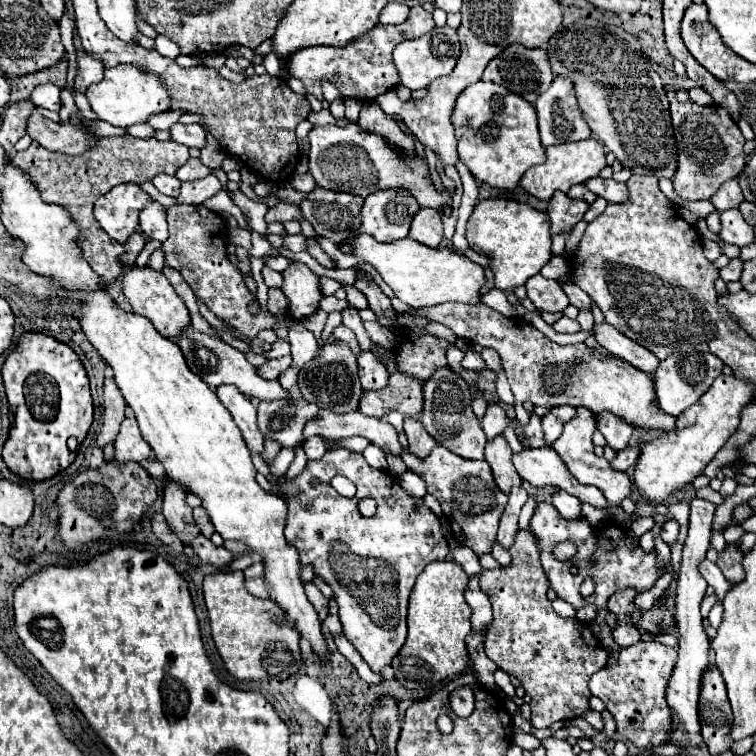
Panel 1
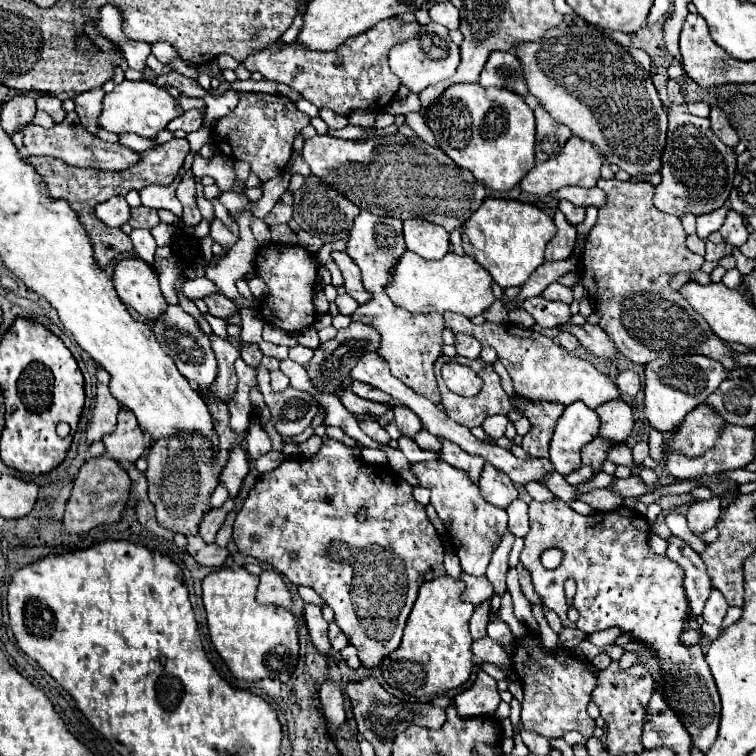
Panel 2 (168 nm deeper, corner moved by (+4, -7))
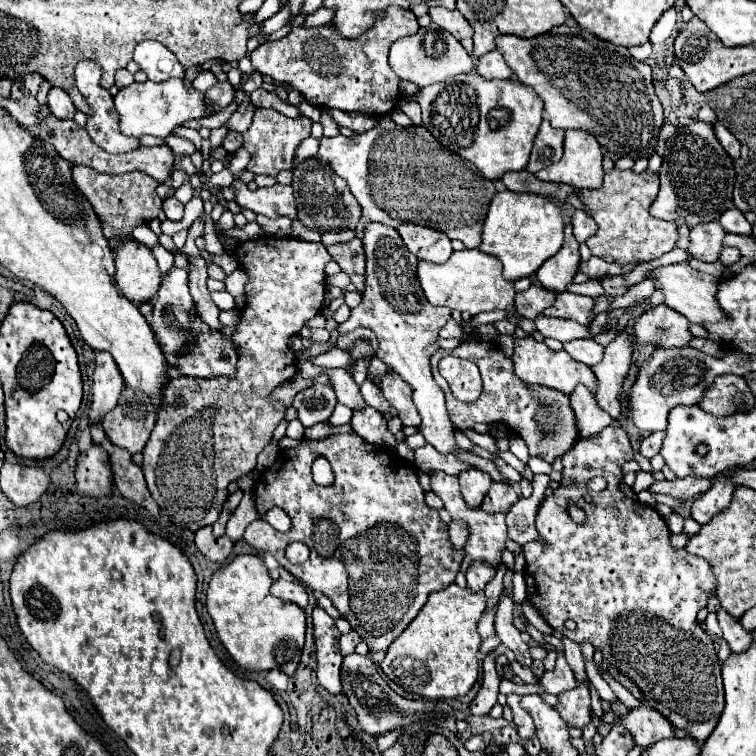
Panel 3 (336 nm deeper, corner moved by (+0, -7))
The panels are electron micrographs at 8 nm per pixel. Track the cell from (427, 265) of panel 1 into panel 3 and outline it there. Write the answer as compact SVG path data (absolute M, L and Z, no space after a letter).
M459 250L453 252L451 258L443 264L433 264L419 260L417 266L419 284L425 292L425 298L433 306L447 306L457 308L459 312L469 312L471 316L479 312L491 312L491 310L513 310L513 284L503 280L501 276L501 262L495 256L483 254L481 250Z

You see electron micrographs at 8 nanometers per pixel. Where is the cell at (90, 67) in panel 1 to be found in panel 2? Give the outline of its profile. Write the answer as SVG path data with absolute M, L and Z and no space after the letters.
M93 88L93 90L87 90L83 92L81 96L75 98L75 112L79 114L81 118L81 124L85 124L85 130L91 132L93 136L97 136L99 132L99 116L101 116L101 100L103 100L105 92L103 88Z

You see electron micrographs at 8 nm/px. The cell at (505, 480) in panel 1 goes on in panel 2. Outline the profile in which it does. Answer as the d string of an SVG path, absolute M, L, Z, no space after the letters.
M485 464L483 472L481 472L479 490L481 490L481 496L497 508L505 508L507 504L511 504L517 498L517 488L509 480L509 476L499 472L491 464Z

